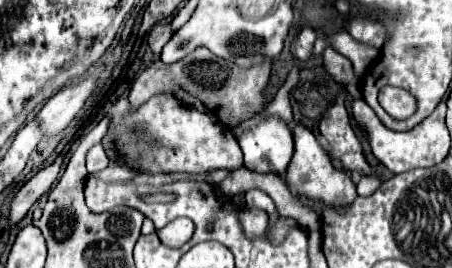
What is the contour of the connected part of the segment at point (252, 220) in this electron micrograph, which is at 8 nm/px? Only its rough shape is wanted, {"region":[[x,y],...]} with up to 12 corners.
{"region":[[257,208],[241,210],[247,234],[265,232],[269,216]]}

